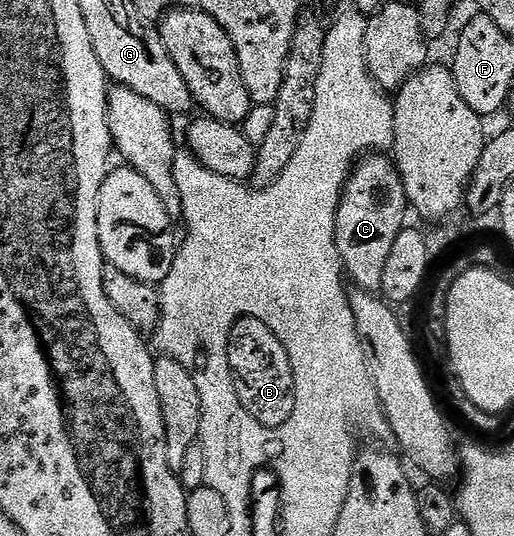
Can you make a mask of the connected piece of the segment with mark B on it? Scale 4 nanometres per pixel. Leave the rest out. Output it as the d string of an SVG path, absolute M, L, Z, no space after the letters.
M244 315L233 325L227 338L227 360L231 366L231 375L235 379L237 397L241 405L256 419L262 427L272 429L285 425L295 408L295 378L293 365L289 361L289 353L279 338L265 325L265 321L255 319L252 315Z

